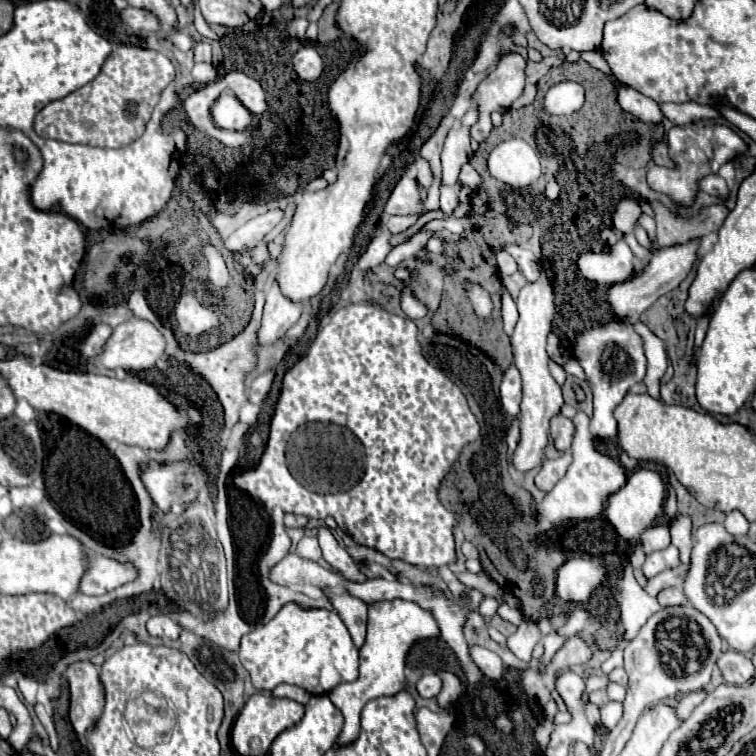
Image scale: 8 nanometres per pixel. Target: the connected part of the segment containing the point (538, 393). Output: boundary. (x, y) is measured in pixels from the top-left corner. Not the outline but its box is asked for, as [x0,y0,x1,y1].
[511,276,563,472]

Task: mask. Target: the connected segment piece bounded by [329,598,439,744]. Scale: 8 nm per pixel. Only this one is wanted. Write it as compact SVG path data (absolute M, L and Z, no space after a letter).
M401 598L387 600L387 602L373 602L369 604L369 626L367 626L367 640L359 650L359 678L355 682L345 682L331 690L331 702L343 712L345 726L339 736L339 744L347 744L357 738L359 734L359 714L363 706L379 696L395 694L403 688L405 678L405 658L411 646L417 640L439 638L439 624L427 610L415 606L415 602L407 602Z

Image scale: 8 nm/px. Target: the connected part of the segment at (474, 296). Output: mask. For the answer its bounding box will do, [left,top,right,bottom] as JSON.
[465,280,493,320]

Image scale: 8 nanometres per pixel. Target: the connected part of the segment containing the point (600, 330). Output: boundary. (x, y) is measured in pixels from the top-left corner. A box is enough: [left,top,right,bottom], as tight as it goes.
[575,322,647,438]

